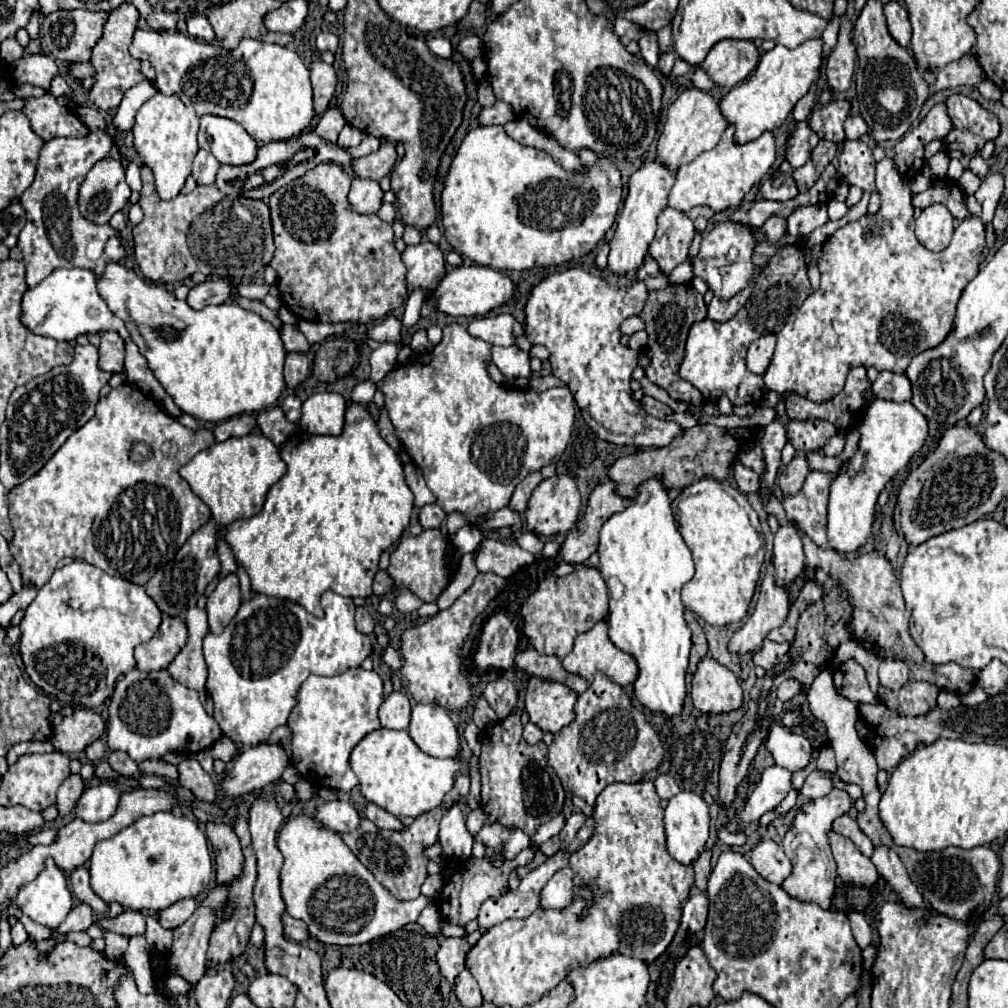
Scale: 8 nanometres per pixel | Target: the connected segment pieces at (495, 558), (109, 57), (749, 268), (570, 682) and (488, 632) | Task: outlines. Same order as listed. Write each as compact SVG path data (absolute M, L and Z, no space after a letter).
M486 539L476 557L476 567L482 573L490 571L502 577L510 577L530 563L534 563L534 555L524 551L518 543L504 543L498 539Z
M124 1L122 5L118 5L106 17L106 23L102 27L102 39L98 39L98 43L92 51L92 59L90 59L94 69L96 69L96 81L90 87L90 101L98 109L104 109L104 111L116 109L122 101L122 95L130 87L134 87L136 83L140 83L144 79L144 75L140 73L140 61L134 59L128 51L132 37L134 37L134 31L138 29L138 21L140 21L138 9L130 1Z
M734 221L718 223L710 233L706 233L702 237L700 253L696 255L696 261L694 261L694 275L700 277L700 271L704 271L702 279L708 283L708 287L714 291L714 295L718 299L730 299L738 291L742 291L744 287L750 285L750 279L754 273L752 255L754 255L756 245L760 245L760 241L754 239L754 231L750 227L746 227L742 223L734 223Z
M532 647L516 657L516 667L528 671L528 675L534 675L538 679L564 683L570 689L574 689L578 695L584 693L588 687L586 679L582 679L580 675L572 675L572 673L564 671L564 667L556 655L542 655Z
M504 613L492 615L480 633L478 649L474 653L474 669L510 669L517 654L518 631Z

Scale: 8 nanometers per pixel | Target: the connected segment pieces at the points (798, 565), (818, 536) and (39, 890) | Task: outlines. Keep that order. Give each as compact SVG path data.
M794 523L784 525L774 535L774 579L778 587L788 587L804 571L804 553Z
M812 471L804 487L794 497L784 497L784 509L790 521L798 523L798 527L822 549L828 547L826 539L826 503L830 483L836 479L834 473Z
M52 859L46 861L44 871L28 885L24 885L16 895L16 907L32 921L56 929L72 909L72 893L66 883L66 875L54 865Z

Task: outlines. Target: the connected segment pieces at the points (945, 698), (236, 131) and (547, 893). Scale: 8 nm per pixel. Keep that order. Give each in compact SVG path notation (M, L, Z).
M942 691L940 695L940 709L952 709L952 707L958 707L960 705L960 697L954 695L954 693L948 693L948 691Z
M204 115L200 119L198 145L224 165L252 163L258 153L258 143L240 123L216 115Z
M562 867L552 875L548 885L542 889L542 901L540 907L544 909L564 909L572 903L574 891L572 891L572 869Z

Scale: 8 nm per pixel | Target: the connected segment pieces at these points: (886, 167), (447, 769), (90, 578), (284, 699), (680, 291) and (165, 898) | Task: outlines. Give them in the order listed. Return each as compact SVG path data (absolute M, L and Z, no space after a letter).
M890 157L882 159L878 165L876 165L876 191L880 193L880 209L876 215L862 215L858 221L854 223L846 223L844 227L840 227L832 237L826 239L824 243L824 249L822 249L822 259L820 259L820 273L822 273L822 281L820 281L820 287L814 295L810 295L802 307L798 309L798 315L792 323L792 331L784 331L782 335L778 335L778 343L776 343L776 351L774 351L774 357L772 357L772 363L770 367L766 369L764 373L764 383L770 391L778 391L778 393L784 393L784 391L796 391L798 395L814 401L814 403L822 403L822 401L828 401L832 399L834 395L838 395L844 387L844 379L848 375L848 371L852 367L876 367L878 371L892 371L892 373L904 373L906 367L910 365L912 357L916 357L918 353L926 351L926 349L932 349L936 347L938 343L942 343L942 339L946 339L946 335L950 333L952 329L952 321L954 321L954 313L956 313L956 303L960 299L960 293L962 289L978 275L978 265L980 265L980 255L982 255L982 249L984 249L984 225L978 217L968 217L960 223L960 227L956 227L954 231L954 237L952 237L952 243L940 251L940 253L934 253L934 251L928 251L914 235L914 205L912 205L912 191L908 187L908 183L898 175L896 167L894 167L894 161Z
M376 729L368 733L350 753L350 767L360 781L360 793L366 801L386 809L396 817L418 817L438 807L454 785L454 775L462 763L458 759L436 759L420 751L408 731Z
M72 561L54 571L52 579L38 591L36 599L26 609L20 623L20 655L32 683L48 695L74 707L100 707L114 691L118 677L136 667L134 647L150 641L160 621L162 613L146 595L144 587L120 577L110 577L90 563Z
M326 591L322 595L322 609L326 611L326 615L322 619L316 619L312 617L304 607L300 607L298 603L292 603L288 599L276 599L276 597L266 597L266 595L254 595L248 603L244 603L240 607L240 611L236 613L236 617L232 619L232 623L224 629L224 633L220 635L212 635L208 633L206 639L204 639L204 657L206 657L206 665L208 665L208 681L206 681L206 689L214 701L214 719L218 721L222 733L226 737L230 737L234 743L238 745L260 745L268 739L268 735L272 733L272 729L280 727L280 725L286 725L288 721L288 715L292 711L292 707L296 705L296 693L300 689L300 685L304 683L304 679L310 675L310 673L316 673L316 675L338 675L338 673L344 673L348 667L358 667L370 653L372 653L372 641L368 635L362 635L356 631L354 627L354 601L350 597L342 597L334 591Z
M670 283L668 287L660 291L650 291L650 297L640 317L644 319L646 333L648 333L648 345L644 353L650 357L650 365L644 369L646 377L658 387L666 389L668 395L676 401L688 401L688 403L692 401L692 405L704 403L702 393L678 375L678 367L684 359L684 347L686 347L686 337L688 337L690 327L696 321L706 319L706 303L702 295L696 293L690 283L684 283L684 285Z
M168 811L140 817L134 825L122 829L118 835L100 841L90 859L90 887L94 887L94 893L108 905L120 903L124 909L132 911L162 911L180 899L196 897L208 887L210 873L212 861L208 841L198 823L188 817L174 817Z

